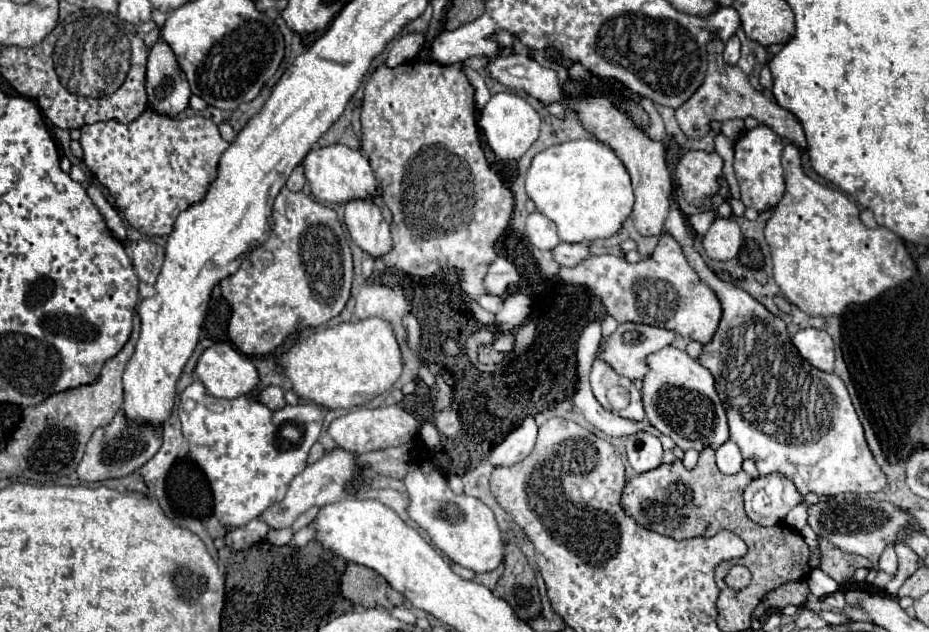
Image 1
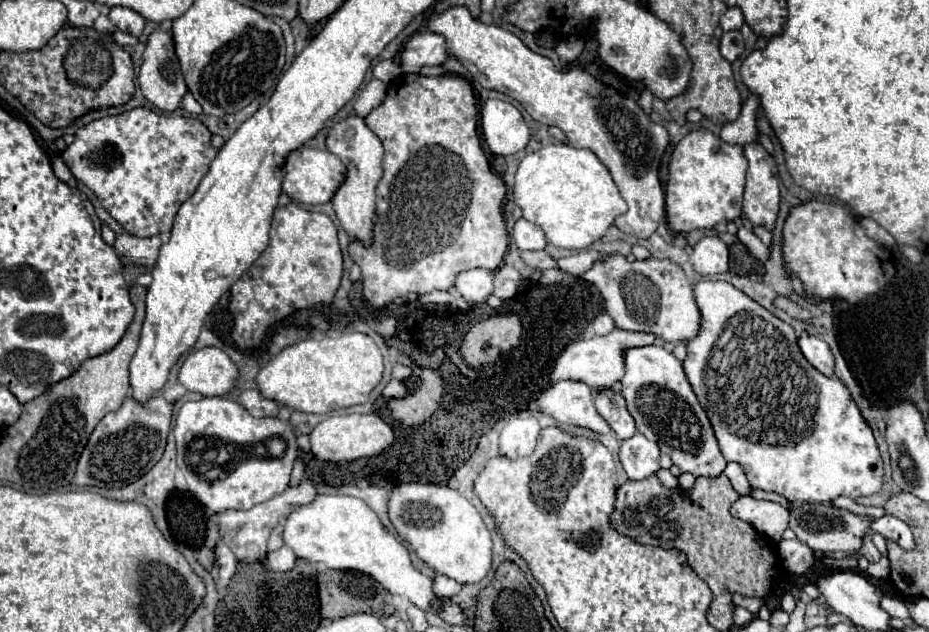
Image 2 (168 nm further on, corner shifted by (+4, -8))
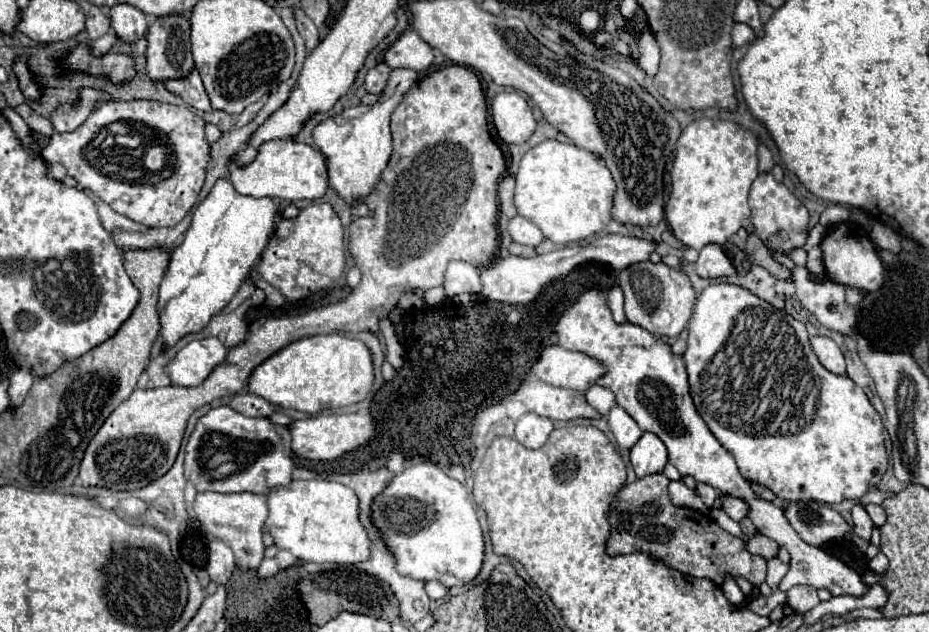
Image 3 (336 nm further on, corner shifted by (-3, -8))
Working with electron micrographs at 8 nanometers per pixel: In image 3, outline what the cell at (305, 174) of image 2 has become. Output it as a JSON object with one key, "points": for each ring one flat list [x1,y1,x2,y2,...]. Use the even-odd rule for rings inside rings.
{"points":[[268,140,258,148,256,158,248,166,238,166,234,156,228,160,228,172,232,186,246,196,254,198,276,198,276,200,316,200,322,198,328,188,328,172,324,154,294,140]]}

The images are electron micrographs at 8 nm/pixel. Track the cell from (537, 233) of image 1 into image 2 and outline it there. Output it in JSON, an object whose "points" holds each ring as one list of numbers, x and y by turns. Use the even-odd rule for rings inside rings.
{"points":[[523,218,515,222,513,240,519,250,543,250,547,246,547,238,543,236,543,230,537,224,531,224]]}

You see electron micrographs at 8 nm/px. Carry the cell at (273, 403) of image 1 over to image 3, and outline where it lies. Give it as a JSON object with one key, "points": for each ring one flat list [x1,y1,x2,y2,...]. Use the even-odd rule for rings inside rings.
{"points":[[236,394,230,402,230,408,234,408,236,412,244,414,244,416,270,416,274,412,274,406,270,402,266,402,264,398,256,396,256,394]]}

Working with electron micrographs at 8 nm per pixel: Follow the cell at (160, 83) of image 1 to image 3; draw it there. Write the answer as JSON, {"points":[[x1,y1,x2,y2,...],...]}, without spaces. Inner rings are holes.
{"points":[[168,14,168,16,160,16,156,18,150,26,148,26,148,34,146,34,148,46,146,46,146,60,148,60,148,76,156,82,164,82,170,78,184,78,188,76,188,72,194,66,192,60,192,52,190,52,190,22,188,18,180,16,180,14]]}

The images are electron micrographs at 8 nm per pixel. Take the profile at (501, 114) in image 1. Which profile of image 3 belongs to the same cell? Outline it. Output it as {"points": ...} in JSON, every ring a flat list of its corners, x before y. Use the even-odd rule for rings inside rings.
{"points":[[516,90,500,92,492,100,492,122,498,130,498,136,508,144,526,142,536,128,536,120,532,116,532,108,526,98]]}

